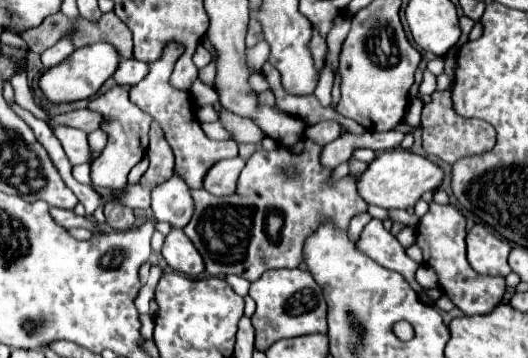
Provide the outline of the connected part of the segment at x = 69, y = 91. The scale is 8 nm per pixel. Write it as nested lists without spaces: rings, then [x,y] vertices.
[[[95,43],[91,47],[75,49],[71,53],[71,57],[67,57],[63,63],[59,63],[57,67],[47,69],[43,73],[39,85],[45,93],[45,97],[53,103],[71,103],[71,101],[79,101],[79,99],[89,99],[117,71],[119,61],[121,61],[121,55],[119,55],[119,51],[115,51],[113,45]]]

